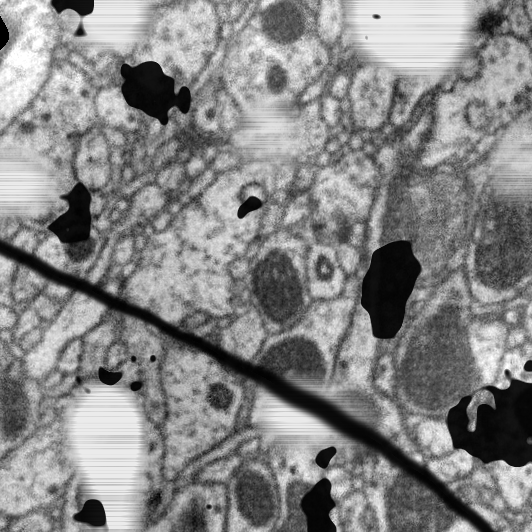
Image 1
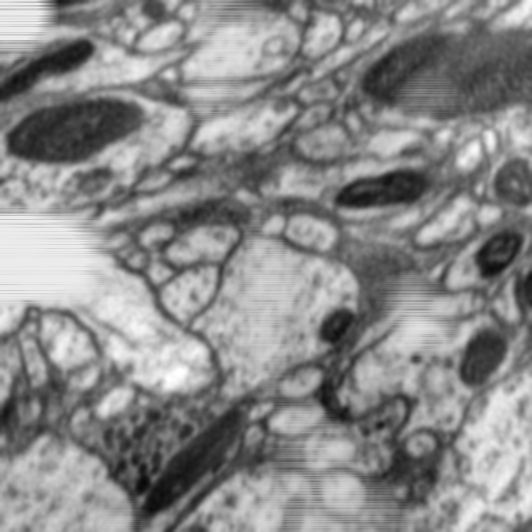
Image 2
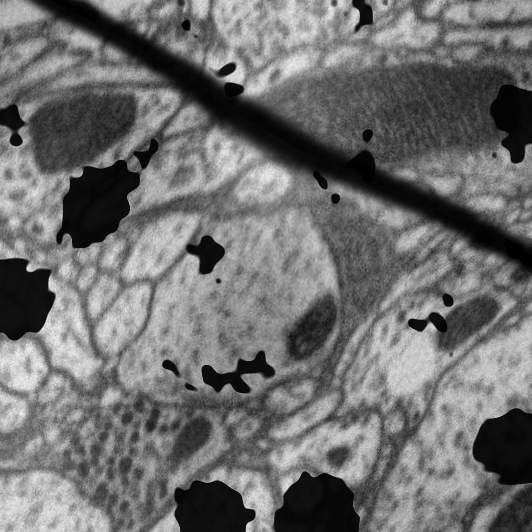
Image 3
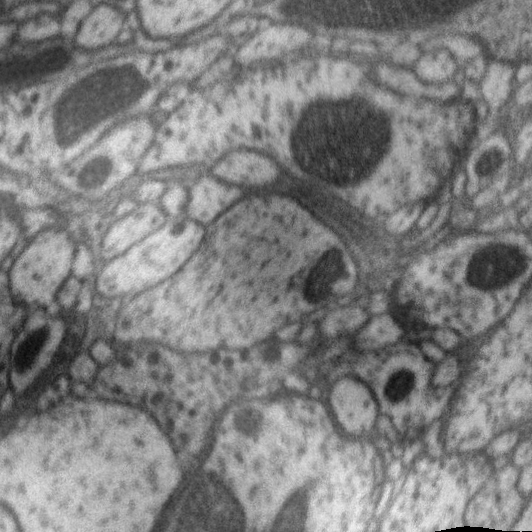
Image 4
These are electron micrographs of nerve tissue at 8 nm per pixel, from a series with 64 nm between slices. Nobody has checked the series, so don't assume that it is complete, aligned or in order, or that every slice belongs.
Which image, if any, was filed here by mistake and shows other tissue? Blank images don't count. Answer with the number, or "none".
1

